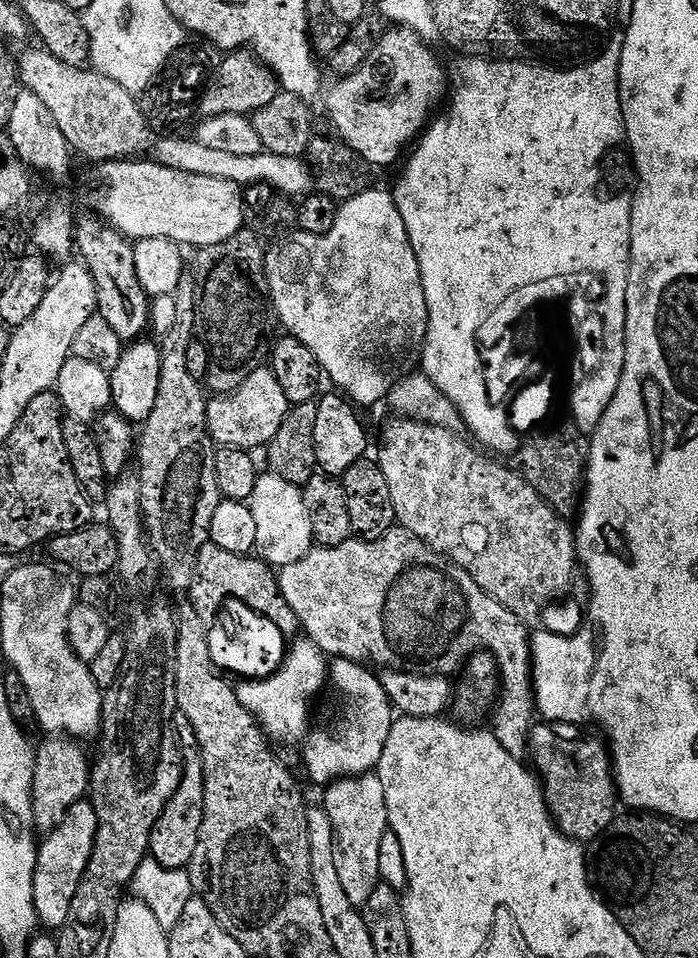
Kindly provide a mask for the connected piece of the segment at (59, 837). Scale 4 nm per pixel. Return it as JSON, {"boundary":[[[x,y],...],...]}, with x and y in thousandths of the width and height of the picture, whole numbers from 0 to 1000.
{"boundary":[[[130,834],[106,838],[89,852],[69,874],[62,874],[54,888],[57,895],[52,901],[52,915],[46,932],[52,943],[52,955],[56,963],[76,971],[90,969],[99,957],[102,939],[117,927],[115,918],[120,909],[129,906],[138,879],[146,871],[145,849]]]}

